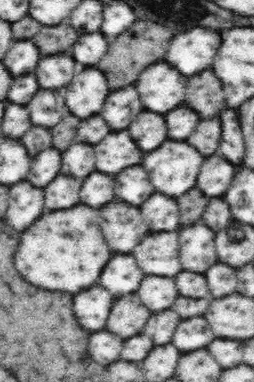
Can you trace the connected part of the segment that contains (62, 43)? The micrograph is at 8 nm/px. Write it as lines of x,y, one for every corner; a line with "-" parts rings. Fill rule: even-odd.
56,25
56,27
42,27
38,35
32,37
32,41
38,45
42,55
52,53
64,53
68,51
78,39
78,33
70,25

